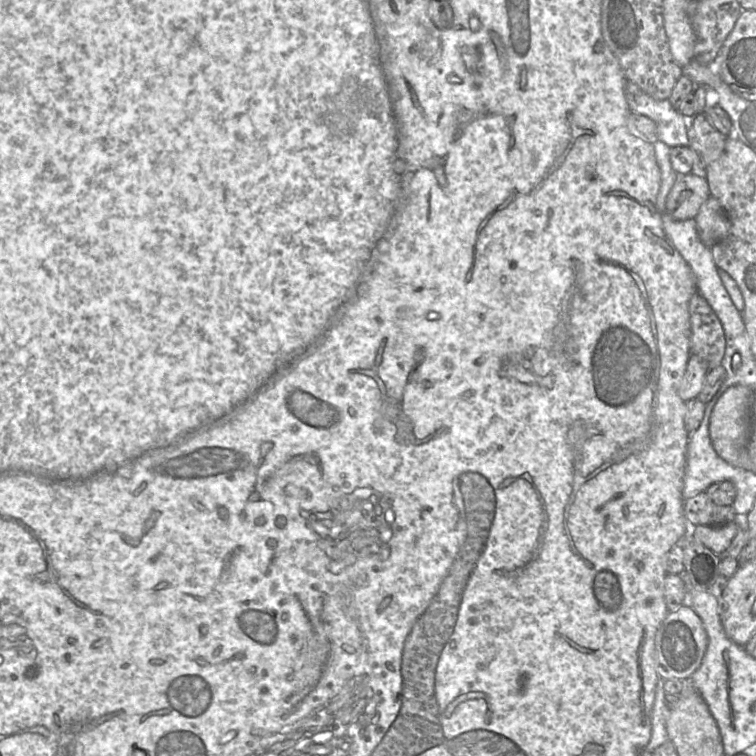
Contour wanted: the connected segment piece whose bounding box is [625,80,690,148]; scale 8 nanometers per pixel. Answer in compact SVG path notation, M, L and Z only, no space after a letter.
M630 80L625 83L625 97L629 109L632 112L647 116L653 120L657 128L657 139L671 147L689 146L688 140L688 119L679 111L674 109L668 99L656 100L644 93L636 84Z

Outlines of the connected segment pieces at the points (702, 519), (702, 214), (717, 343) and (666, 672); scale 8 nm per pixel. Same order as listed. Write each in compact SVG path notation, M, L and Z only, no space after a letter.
M705 491L684 502L684 515L690 526L722 525L737 518L732 505L723 506L714 503Z
M713 196L701 205L694 219L701 242L709 248L723 240L730 228L726 212Z
M696 292L688 303L691 354L699 356L708 370L721 365L725 352L722 325L705 298Z
M682 606L675 612L668 612L659 625L655 637L655 668L663 680L688 680L696 672L705 656L708 637L700 617L692 607Z

